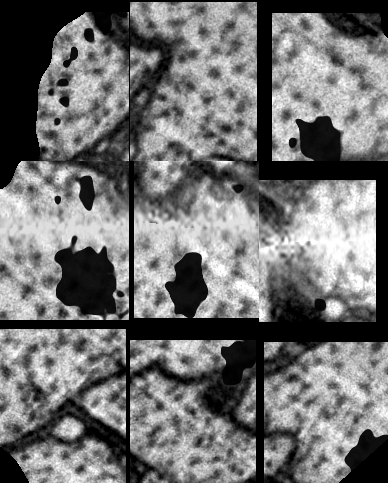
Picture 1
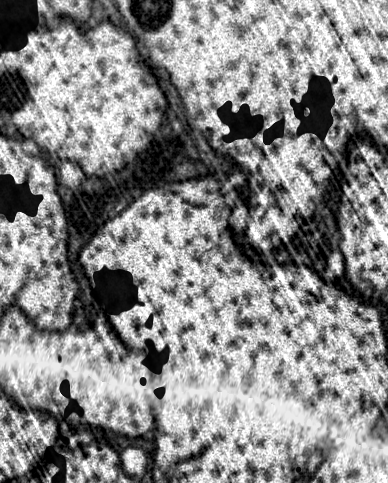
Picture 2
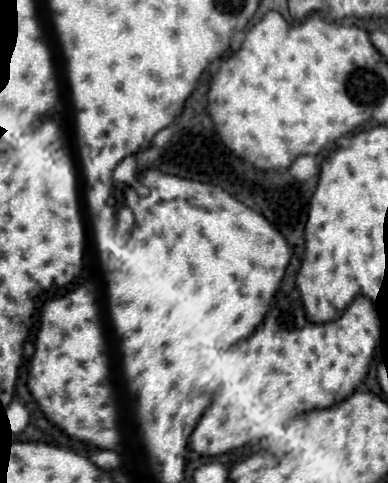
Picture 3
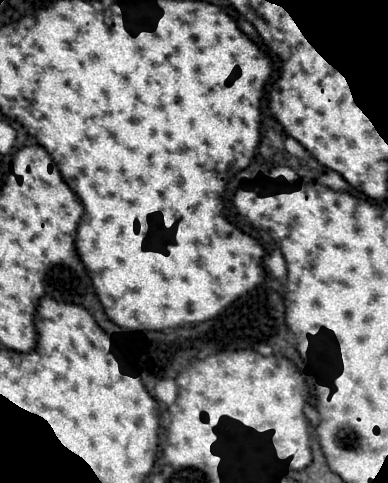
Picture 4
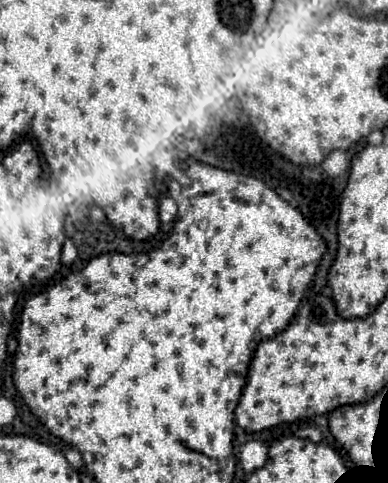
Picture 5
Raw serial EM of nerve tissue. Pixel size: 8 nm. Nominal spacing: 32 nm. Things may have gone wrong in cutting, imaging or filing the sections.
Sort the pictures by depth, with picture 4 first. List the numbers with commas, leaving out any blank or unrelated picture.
4, 1, 3, 5, 2

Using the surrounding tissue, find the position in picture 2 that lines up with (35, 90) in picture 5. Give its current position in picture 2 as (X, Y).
(351, 85)

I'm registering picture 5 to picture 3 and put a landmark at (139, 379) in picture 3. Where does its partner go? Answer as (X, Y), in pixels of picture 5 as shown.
(178, 355)

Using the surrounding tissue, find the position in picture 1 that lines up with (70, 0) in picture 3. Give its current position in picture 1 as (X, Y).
(321, 24)

